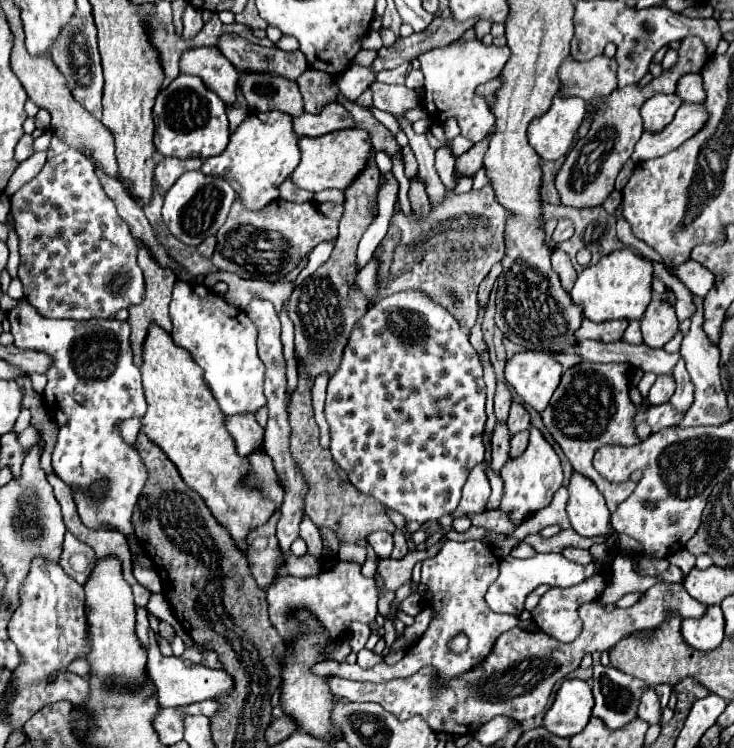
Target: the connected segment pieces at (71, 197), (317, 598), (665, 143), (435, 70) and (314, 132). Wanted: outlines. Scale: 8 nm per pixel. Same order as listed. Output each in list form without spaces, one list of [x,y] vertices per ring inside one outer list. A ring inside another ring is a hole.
[[[79,150],[53,156],[43,170],[11,196],[11,214],[21,238],[19,278],[25,298],[45,318],[113,318],[117,310],[137,304],[145,292],[143,272],[137,264],[137,242],[117,214],[113,200],[103,192],[93,162]]]
[[[337,560],[335,566],[321,568],[317,576],[307,578],[293,578],[289,574],[281,574],[273,580],[267,588],[267,602],[269,602],[269,620],[279,636],[285,640],[287,648],[293,648],[295,636],[299,636],[305,624],[295,616],[301,610],[307,610],[323,630],[327,630],[331,640],[341,640],[349,634],[349,626],[353,622],[371,624],[377,614],[377,600],[379,590],[375,586],[375,578],[365,578],[361,574],[359,562],[345,562]]]
[[[681,104],[675,118],[661,130],[661,132],[643,132],[639,142],[633,150],[633,162],[643,162],[649,158],[665,156],[677,146],[681,146],[685,140],[689,140],[699,128],[705,124],[707,112],[703,112],[703,106],[695,104]]]
[[[479,40],[469,42],[453,42],[443,48],[429,50],[421,54],[417,60],[421,64],[421,72],[425,76],[425,94],[421,98],[423,108],[427,110],[433,124],[443,124],[447,118],[457,118],[461,136],[479,142],[483,140],[495,126],[495,116],[487,108],[485,100],[475,94],[475,88],[479,84],[485,84],[487,80],[501,74],[505,62],[509,60],[509,48],[507,46],[485,46]]]
[[[329,102],[327,106],[323,106],[319,114],[303,112],[301,116],[293,118],[293,130],[299,136],[323,136],[351,126],[353,126],[353,120],[349,112],[337,102]]]

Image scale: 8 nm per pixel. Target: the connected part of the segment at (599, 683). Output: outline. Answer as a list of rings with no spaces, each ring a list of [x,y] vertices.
[[[595,664],[593,666],[593,696],[595,712],[593,716],[601,718],[609,728],[621,728],[627,720],[637,716],[639,692],[647,684],[641,680],[613,668]]]

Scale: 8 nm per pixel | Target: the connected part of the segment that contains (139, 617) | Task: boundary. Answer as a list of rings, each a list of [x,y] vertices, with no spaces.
[[[136,608],[136,632],[139,641],[146,650],[149,648],[149,621],[147,615],[148,612],[145,608]]]

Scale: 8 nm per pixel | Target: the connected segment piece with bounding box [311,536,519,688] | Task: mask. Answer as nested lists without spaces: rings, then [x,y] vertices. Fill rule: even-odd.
[[[441,536],[441,550],[437,552],[437,556],[433,558],[427,558],[423,560],[423,568],[421,568],[421,584],[425,584],[429,588],[429,592],[433,594],[431,600],[427,602],[429,608],[433,608],[435,616],[429,624],[429,628],[423,632],[423,636],[405,650],[405,656],[395,664],[395,666],[389,666],[389,664],[377,664],[373,668],[359,668],[357,664],[347,664],[347,662],[337,662],[337,660],[323,660],[323,662],[317,662],[311,672],[313,674],[333,674],[333,676],[339,676],[339,678],[349,678],[349,680],[363,680],[363,682],[389,682],[389,680],[395,680],[395,678],[407,678],[415,672],[419,672],[421,668],[425,666],[431,666],[435,672],[433,672],[433,680],[431,680],[431,686],[433,688],[443,688],[447,686],[451,680],[459,678],[461,674],[469,672],[471,668],[479,666],[491,652],[493,644],[495,644],[495,638],[499,638],[503,632],[511,630],[518,625],[519,619],[517,616],[509,614],[495,614],[487,608],[483,596],[485,596],[485,590],[497,580],[499,576],[499,556],[493,554],[493,548],[479,542],[479,540],[469,540],[469,542],[453,542],[445,536]],[[455,634],[467,634],[469,638],[469,648],[461,654],[455,654],[449,650],[449,640],[455,636]]]

